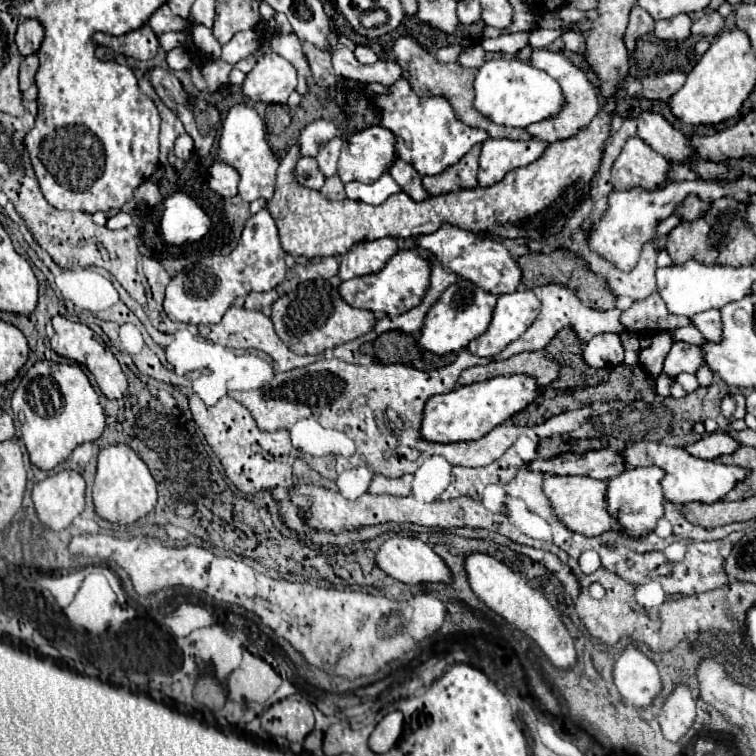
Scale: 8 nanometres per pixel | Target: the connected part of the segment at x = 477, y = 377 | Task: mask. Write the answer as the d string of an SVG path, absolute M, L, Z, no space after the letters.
M522 352L508 360L492 360L486 366L472 366L460 374L460 384L474 384L496 376L528 374L534 376L538 386L548 386L558 380L558 362L546 358L544 352Z

